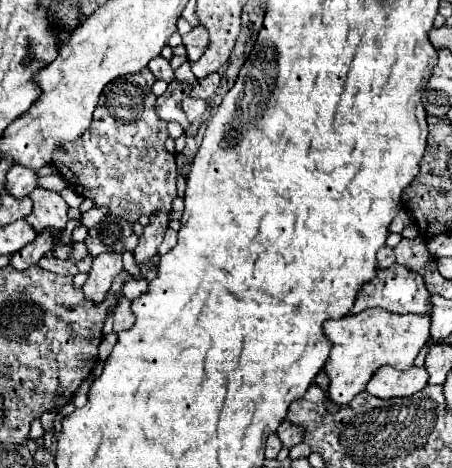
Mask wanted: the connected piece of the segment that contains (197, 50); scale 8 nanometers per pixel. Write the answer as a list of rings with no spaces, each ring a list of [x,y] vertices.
[[[196,26],[186,36],[182,36],[182,42],[184,42],[186,50],[188,50],[188,62],[192,64],[206,50],[206,46],[208,46],[208,32],[202,26]]]

